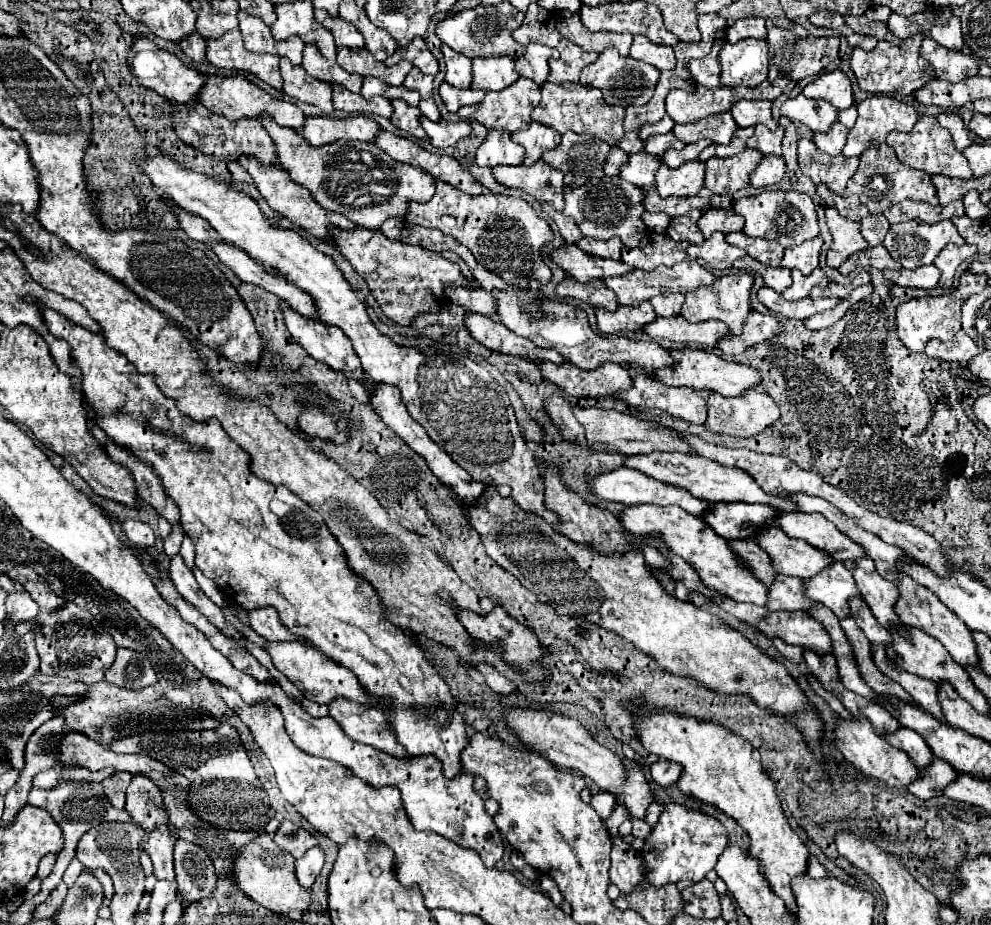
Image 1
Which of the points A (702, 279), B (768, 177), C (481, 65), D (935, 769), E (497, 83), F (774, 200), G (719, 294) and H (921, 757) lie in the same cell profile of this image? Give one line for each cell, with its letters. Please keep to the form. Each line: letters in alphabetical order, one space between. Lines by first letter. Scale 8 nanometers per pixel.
A
B
C E
D
F
G
H

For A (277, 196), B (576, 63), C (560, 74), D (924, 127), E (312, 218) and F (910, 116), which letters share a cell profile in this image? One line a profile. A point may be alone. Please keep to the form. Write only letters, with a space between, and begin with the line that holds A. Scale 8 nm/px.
A E
B C
D
F

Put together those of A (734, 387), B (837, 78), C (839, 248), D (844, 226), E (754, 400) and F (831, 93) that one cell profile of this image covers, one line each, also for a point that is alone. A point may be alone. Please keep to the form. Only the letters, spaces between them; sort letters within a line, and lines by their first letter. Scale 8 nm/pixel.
A
B F
C D
E

